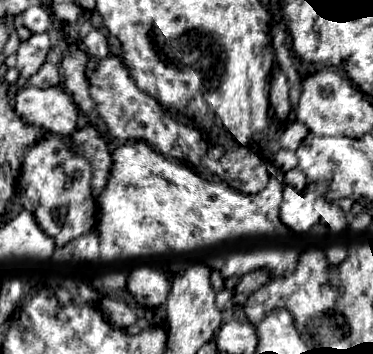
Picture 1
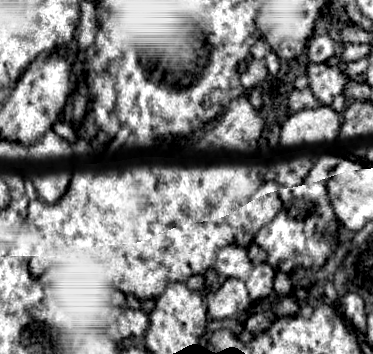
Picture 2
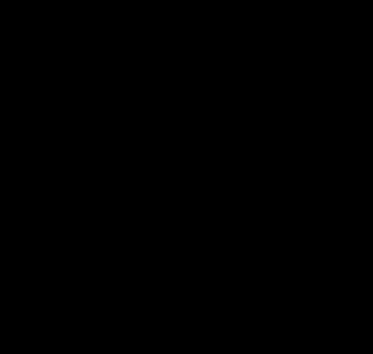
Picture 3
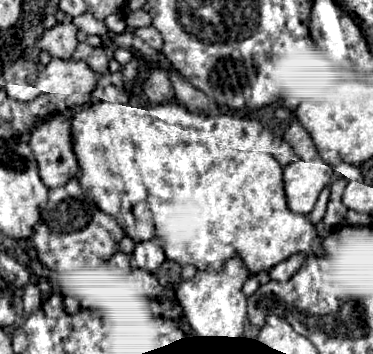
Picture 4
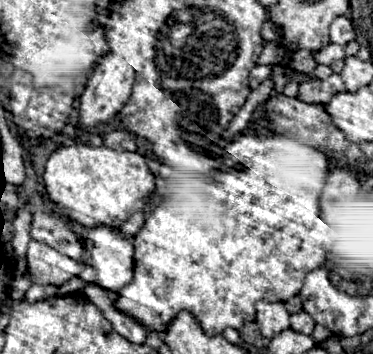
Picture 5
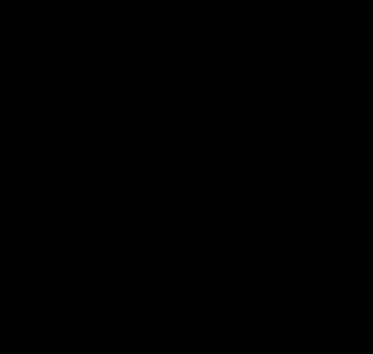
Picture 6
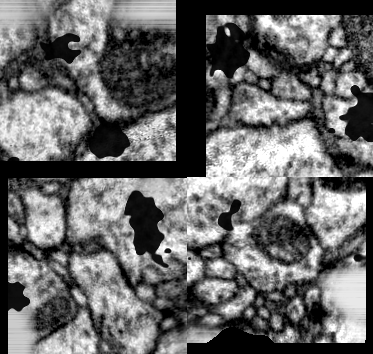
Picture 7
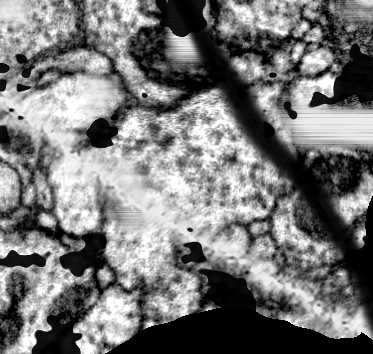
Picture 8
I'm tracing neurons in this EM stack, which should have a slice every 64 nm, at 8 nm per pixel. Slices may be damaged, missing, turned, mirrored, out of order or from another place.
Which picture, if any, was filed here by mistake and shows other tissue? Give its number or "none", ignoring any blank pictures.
none

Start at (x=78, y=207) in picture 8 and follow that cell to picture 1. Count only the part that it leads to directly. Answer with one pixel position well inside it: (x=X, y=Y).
(x=301, y=208)

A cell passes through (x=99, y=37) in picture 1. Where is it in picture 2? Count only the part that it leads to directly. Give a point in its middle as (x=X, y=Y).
(x=258, y=72)

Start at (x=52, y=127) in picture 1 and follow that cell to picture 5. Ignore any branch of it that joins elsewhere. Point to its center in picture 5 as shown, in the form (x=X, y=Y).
(x=362, y=116)

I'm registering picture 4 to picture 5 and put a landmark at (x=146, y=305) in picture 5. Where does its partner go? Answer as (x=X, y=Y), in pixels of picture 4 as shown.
(x=272, y=237)

